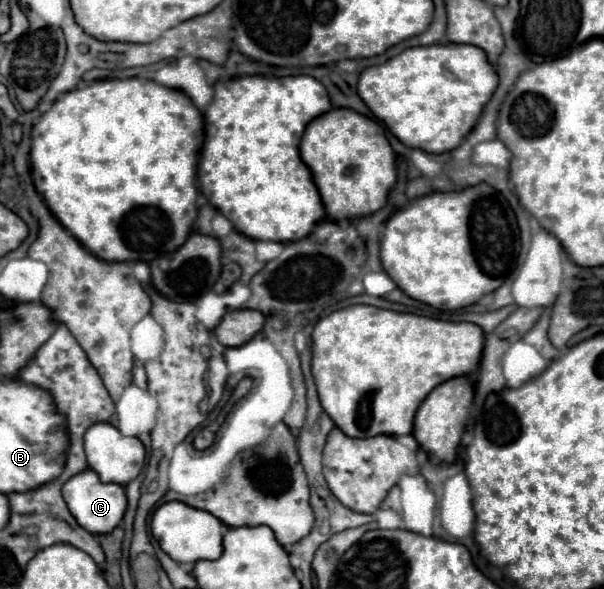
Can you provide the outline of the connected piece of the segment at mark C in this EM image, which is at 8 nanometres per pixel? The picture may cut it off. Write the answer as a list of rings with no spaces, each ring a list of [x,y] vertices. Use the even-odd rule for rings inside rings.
[[[87,468],[85,472],[79,472],[77,476],[73,476],[71,480],[65,482],[63,498],[65,498],[71,514],[79,522],[79,526],[83,526],[85,530],[89,530],[93,534],[107,534],[107,532],[115,530],[115,526],[121,522],[121,518],[127,510],[125,488],[121,484],[101,482],[97,472],[93,472],[91,468]]]

